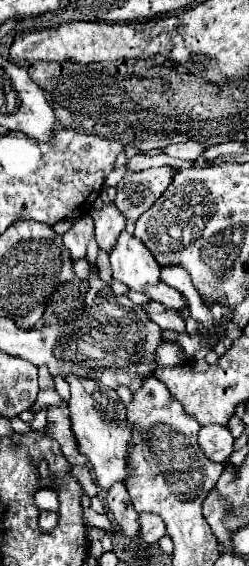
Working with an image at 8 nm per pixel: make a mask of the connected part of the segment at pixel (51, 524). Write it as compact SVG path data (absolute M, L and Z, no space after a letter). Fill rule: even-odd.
M41 510L39 514L39 528L43 532L51 532L59 522L59 514L57 512L49 512L49 510Z

